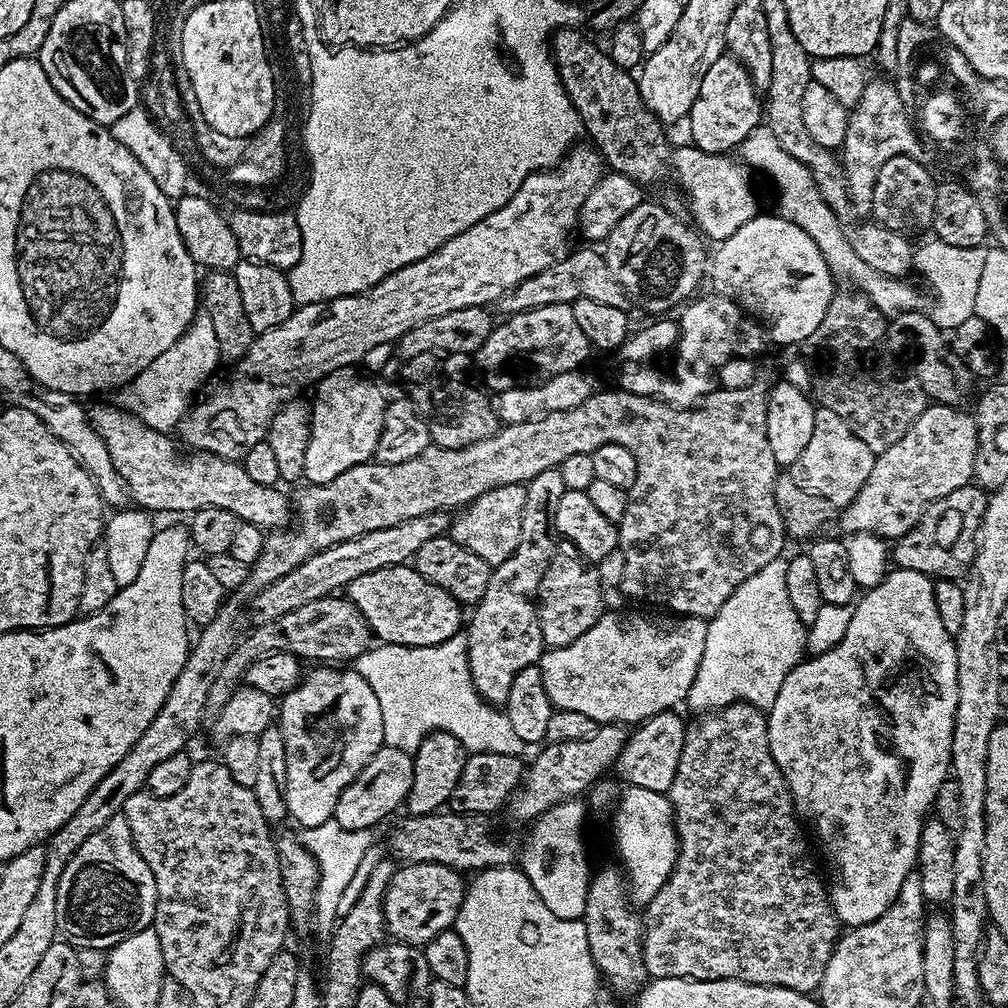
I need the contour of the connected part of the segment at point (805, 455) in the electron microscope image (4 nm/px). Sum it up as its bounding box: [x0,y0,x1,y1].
[790,407,877,510]

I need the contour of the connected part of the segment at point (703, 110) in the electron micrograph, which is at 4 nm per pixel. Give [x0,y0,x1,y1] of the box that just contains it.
[686,54,762,154]

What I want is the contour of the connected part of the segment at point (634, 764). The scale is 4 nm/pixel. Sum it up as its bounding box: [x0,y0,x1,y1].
[614,710,686,794]

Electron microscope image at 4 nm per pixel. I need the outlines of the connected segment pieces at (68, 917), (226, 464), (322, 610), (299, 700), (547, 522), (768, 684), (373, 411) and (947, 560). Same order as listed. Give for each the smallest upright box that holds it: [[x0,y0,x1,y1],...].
[[56,815,156,950],[90,404,294,530],[208,594,374,710],[285,666,385,829],[467,468,566,706],[687,558,806,710],[304,367,386,484],[891,482,985,581]]

